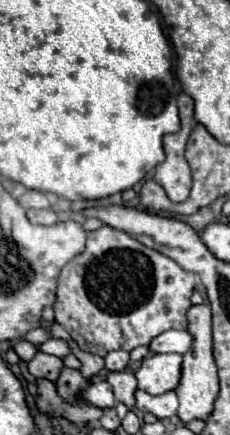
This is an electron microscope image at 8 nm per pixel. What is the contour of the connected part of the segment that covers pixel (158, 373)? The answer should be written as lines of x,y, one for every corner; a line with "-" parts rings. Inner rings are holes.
161,353
147,357
135,373
139,389
151,395
173,391
181,379
181,361
183,359
177,353

